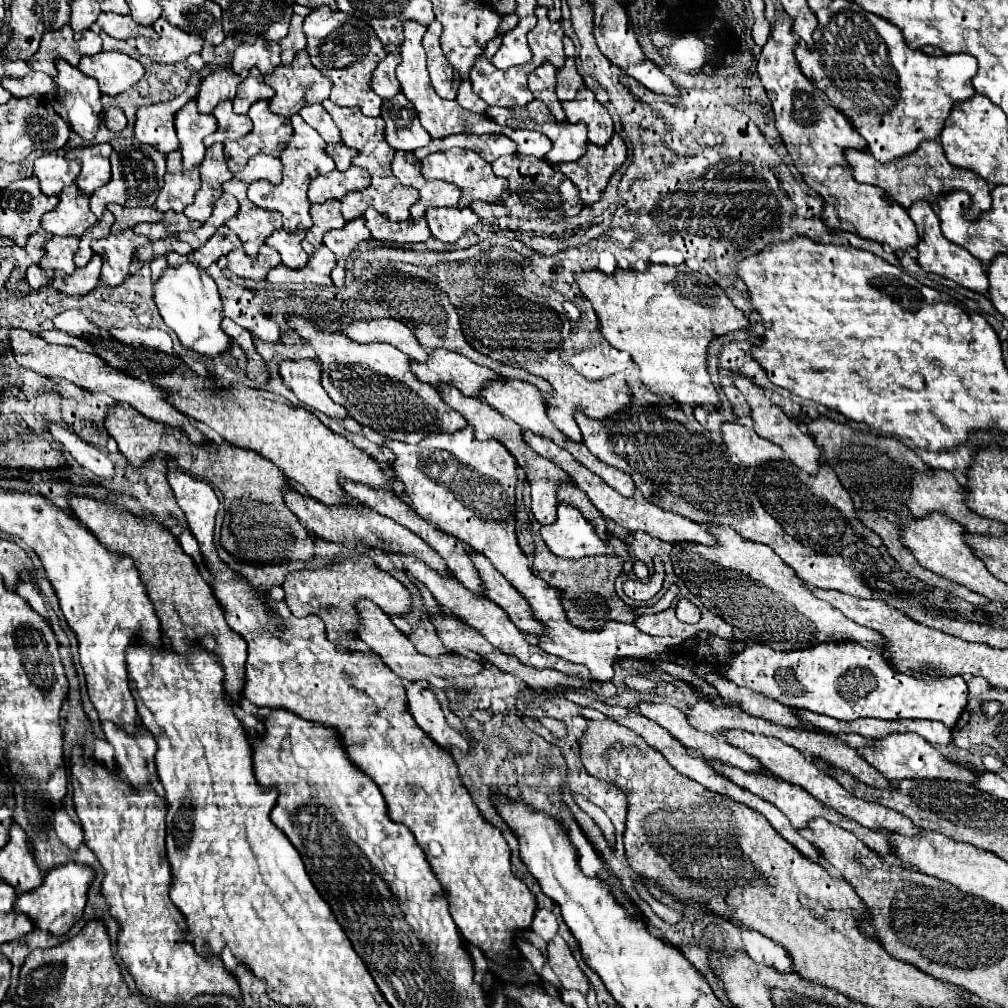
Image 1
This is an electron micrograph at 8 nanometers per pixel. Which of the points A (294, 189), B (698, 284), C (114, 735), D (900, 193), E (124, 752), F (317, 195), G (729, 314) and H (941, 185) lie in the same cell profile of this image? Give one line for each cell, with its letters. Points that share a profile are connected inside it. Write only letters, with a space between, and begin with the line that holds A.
A
B G
C E
D H
F

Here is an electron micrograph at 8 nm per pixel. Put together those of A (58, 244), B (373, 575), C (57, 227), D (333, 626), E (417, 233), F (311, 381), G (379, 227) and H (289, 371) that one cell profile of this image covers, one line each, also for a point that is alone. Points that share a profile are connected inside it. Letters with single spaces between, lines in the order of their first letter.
A
B D
C
E G
F H

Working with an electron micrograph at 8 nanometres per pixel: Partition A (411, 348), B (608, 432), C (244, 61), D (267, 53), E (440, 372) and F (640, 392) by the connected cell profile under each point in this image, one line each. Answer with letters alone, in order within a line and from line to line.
A
B F
C D
E

